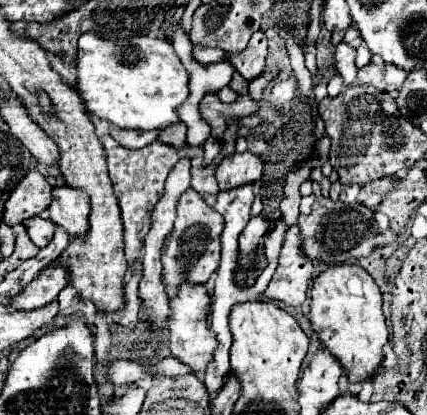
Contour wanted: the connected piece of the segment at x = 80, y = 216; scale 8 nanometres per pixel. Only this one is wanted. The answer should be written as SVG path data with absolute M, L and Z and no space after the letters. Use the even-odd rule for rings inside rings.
M68 185L54 187L52 191L52 203L48 207L50 219L64 227L68 235L74 239L84 237L88 233L88 215L90 215L90 203L88 195L84 191L76 191Z

